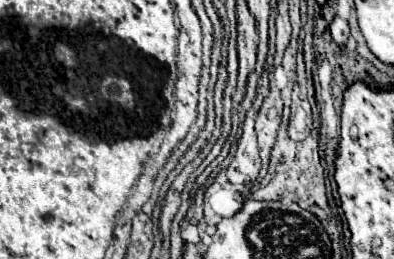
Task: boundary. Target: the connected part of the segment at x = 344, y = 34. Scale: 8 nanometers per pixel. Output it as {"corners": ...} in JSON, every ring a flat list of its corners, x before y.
{"corners":[[337,16,337,18,331,22,329,30,331,30,331,38,333,38,333,42,335,42,337,46,345,48,345,46,347,46,347,38,349,38,349,26,347,26,347,22,341,20,341,18]]}

